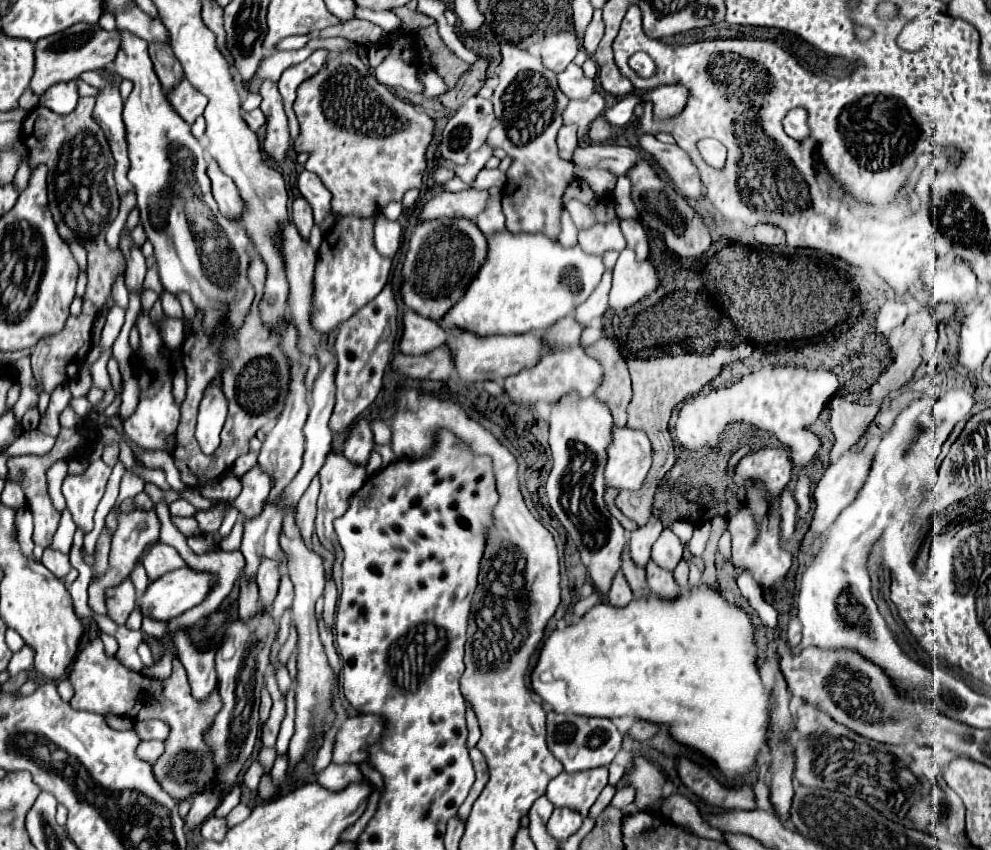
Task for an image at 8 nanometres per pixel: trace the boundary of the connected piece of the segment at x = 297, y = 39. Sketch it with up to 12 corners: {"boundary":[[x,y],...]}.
{"boundary":[[288,36],[278,42],[274,50],[294,50],[304,48],[312,38],[308,36]]}

